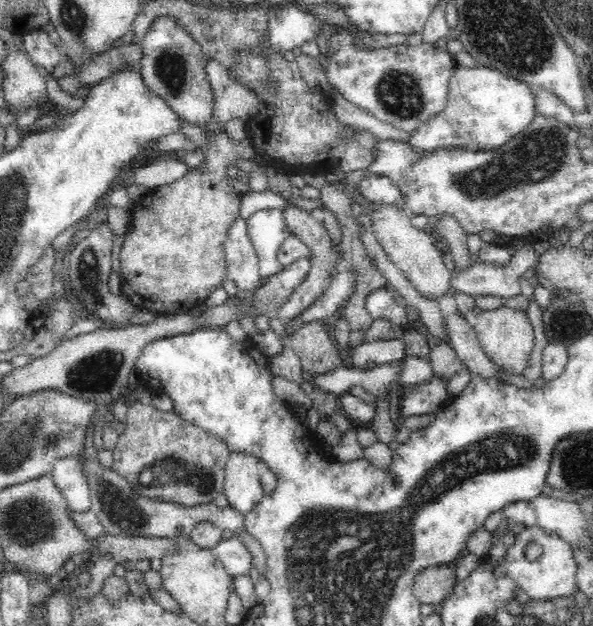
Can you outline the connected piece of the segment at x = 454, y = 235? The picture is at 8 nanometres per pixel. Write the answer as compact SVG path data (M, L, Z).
M449 214L438 216L438 222L432 232L438 240L444 239L448 243L449 250L446 252L450 253L454 259L453 272L462 272L473 264L468 245L466 245L467 232L453 216Z

